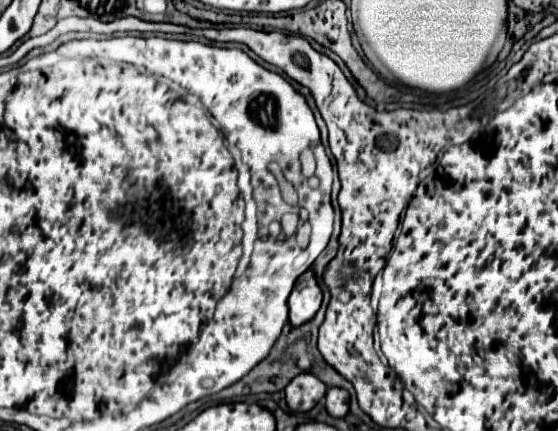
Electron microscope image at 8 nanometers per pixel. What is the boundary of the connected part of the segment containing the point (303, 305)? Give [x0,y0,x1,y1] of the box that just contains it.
[288,271,322,327]

